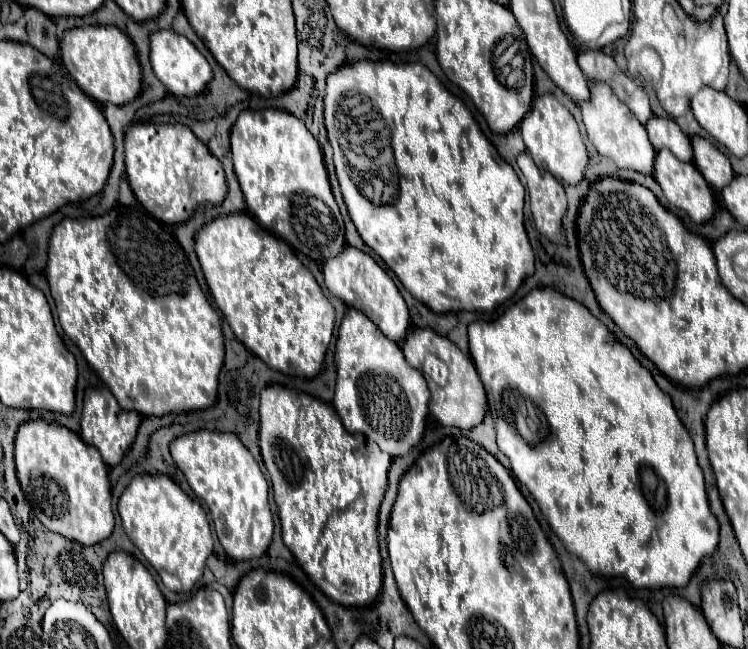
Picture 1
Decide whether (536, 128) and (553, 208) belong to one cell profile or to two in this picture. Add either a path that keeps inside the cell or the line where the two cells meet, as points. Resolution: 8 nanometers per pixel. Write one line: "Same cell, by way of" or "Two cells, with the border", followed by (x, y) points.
Two cells, with the border (526, 151), (533, 157), (535, 164), (538, 164), (542, 169), (548, 170), (558, 181), (560, 181), (560, 183), (563, 184)

